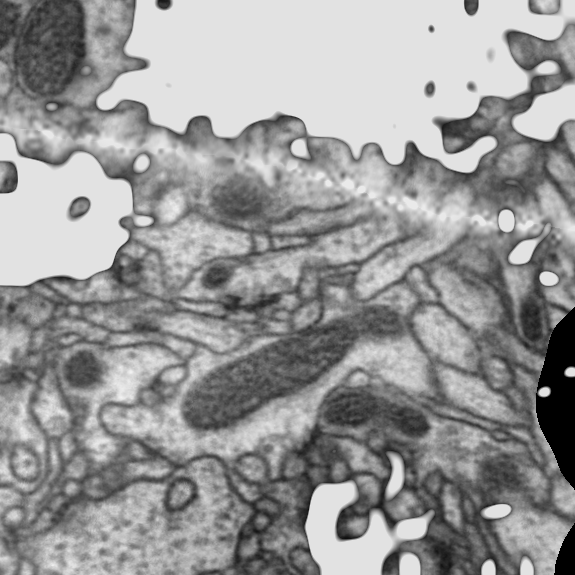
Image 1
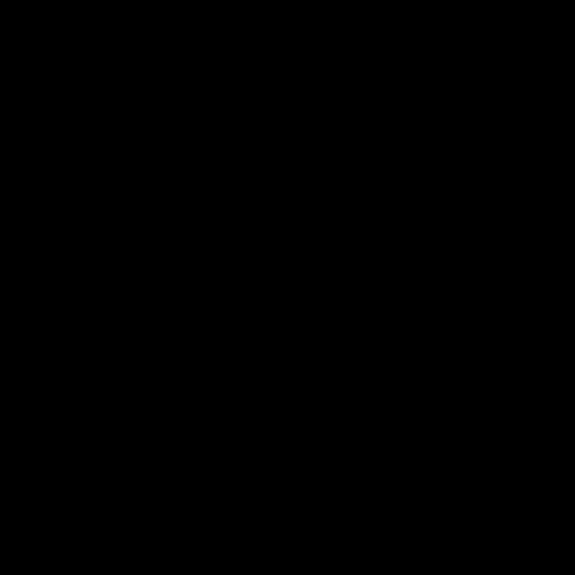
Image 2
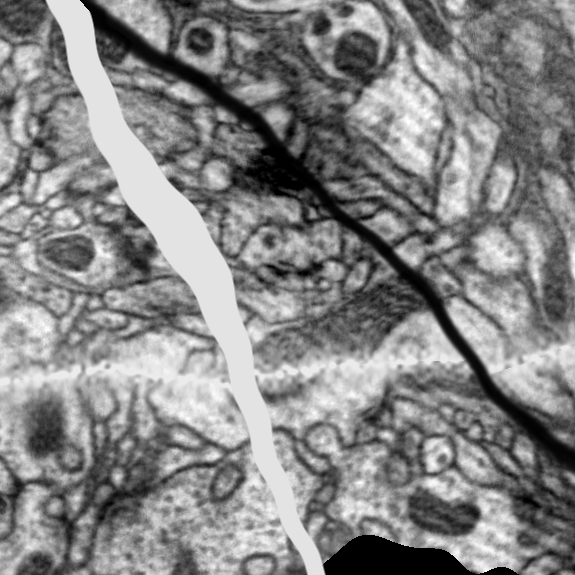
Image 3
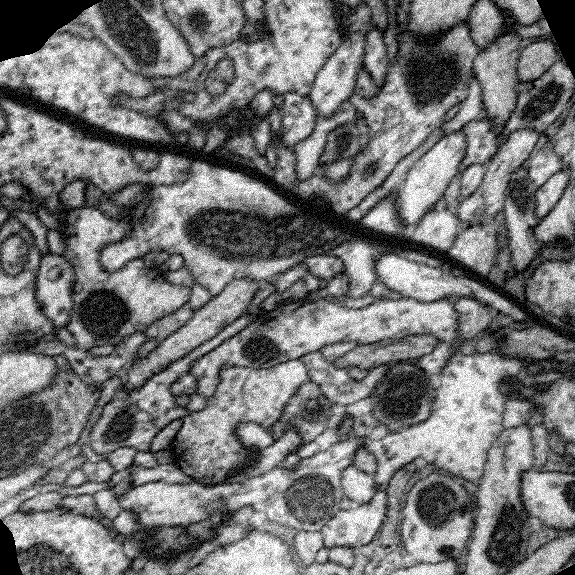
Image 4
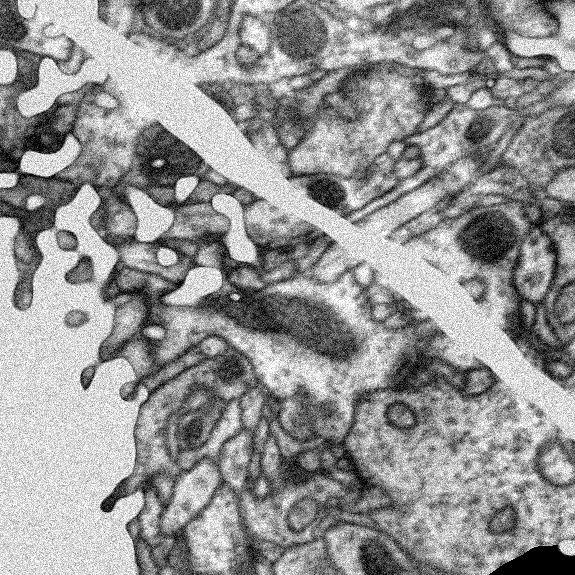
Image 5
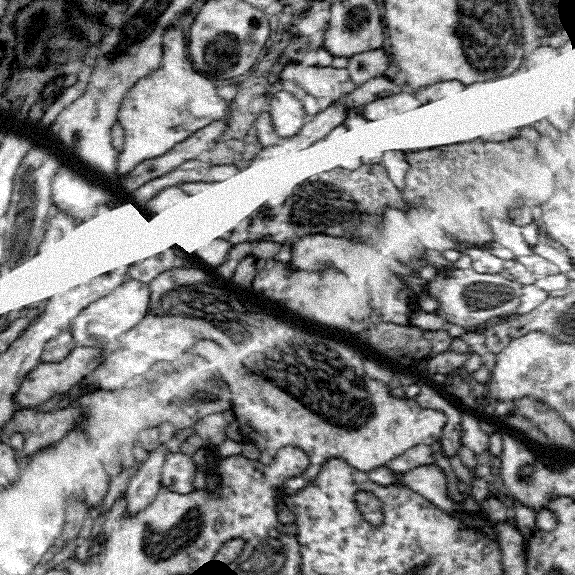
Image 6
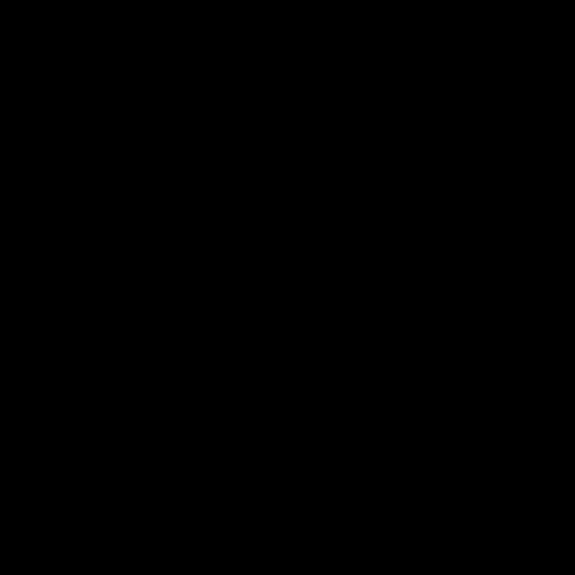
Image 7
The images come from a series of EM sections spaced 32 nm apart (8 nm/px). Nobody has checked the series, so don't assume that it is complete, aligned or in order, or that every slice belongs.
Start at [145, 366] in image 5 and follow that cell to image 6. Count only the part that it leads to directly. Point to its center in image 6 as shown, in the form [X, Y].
[45, 380]

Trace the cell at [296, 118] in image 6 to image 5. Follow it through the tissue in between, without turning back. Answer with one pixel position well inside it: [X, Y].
[253, 34]

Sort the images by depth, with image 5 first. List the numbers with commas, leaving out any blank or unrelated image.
5, 4, 1, 3, 6

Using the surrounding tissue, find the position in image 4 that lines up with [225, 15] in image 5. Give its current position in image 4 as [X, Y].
[391, 503]

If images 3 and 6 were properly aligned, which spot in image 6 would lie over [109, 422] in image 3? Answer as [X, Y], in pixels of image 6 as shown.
[486, 439]

